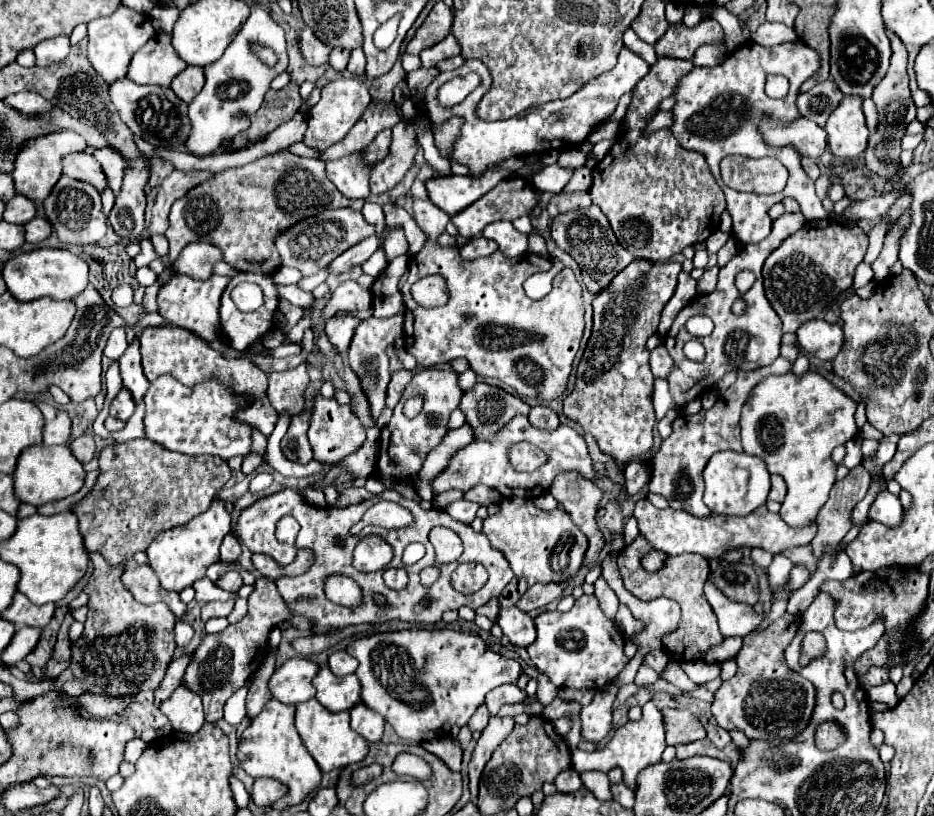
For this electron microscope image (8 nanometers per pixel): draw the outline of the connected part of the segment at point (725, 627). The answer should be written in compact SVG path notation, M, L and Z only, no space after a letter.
M705 583L705 597L711 603L717 619L719 619L719 629L725 637L745 637L753 633L761 621L763 615L757 615L751 605L729 601L715 585Z

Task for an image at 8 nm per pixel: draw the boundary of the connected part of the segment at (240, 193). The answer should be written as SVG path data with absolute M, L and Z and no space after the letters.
M277 151L243 167L217 173L173 203L169 213L169 259L175 263L185 245L203 241L223 251L223 261L239 272L272 275L281 266L275 239L313 211L349 207L349 199L329 183L325 163Z

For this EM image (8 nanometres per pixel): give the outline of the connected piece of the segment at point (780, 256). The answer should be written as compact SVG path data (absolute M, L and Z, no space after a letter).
M821 219L805 223L767 257L763 265L765 293L783 321L783 331L795 333L801 323L815 319L841 291L853 285L855 267L863 261L867 245L867 235L859 227L847 229L835 219Z

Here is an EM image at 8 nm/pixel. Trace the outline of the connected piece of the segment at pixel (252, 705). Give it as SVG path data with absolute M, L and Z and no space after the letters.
M269 653L267 659L265 659L265 663L261 665L261 669L257 671L253 683L249 685L249 693L247 693L247 699L245 699L245 703L247 703L247 715L251 719L257 717L261 713L263 705L273 697L271 691L269 691L269 687L267 687L273 671L275 671L275 653Z

